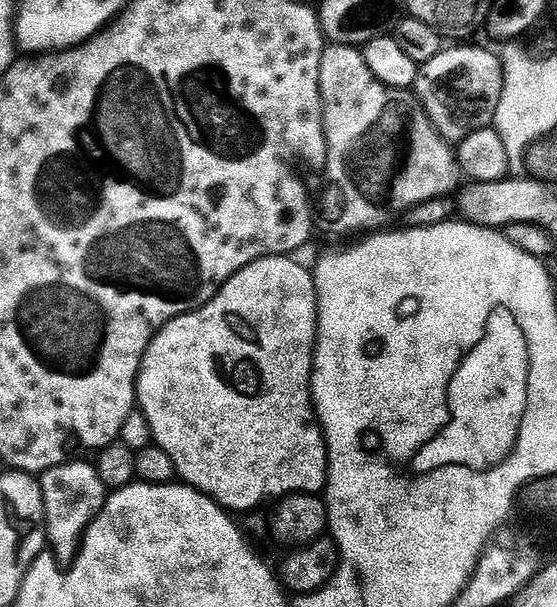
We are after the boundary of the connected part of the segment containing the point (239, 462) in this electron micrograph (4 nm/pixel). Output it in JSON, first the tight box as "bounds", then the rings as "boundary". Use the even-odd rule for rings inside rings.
{"bounds":[136,255,328,513],"boundary":[[[265,255],[263,259],[257,259],[249,263],[244,269],[240,269],[235,275],[222,284],[218,288],[218,292],[210,298],[207,303],[200,309],[189,311],[187,315],[177,315],[172,321],[168,321],[161,329],[154,334],[154,339],[148,345],[148,349],[142,355],[142,364],[138,370],[138,385],[136,388],[136,403],[144,413],[144,417],[148,417],[148,425],[152,425],[152,433],[154,434],[154,443],[160,449],[164,449],[164,453],[168,453],[168,457],[172,457],[172,465],[176,465],[178,470],[177,478],[181,480],[187,487],[194,487],[200,493],[204,493],[209,499],[220,504],[231,513],[239,513],[238,511],[250,511],[261,505],[269,495],[278,495],[277,497],[285,497],[287,495],[318,495],[325,492],[326,478],[328,477],[328,453],[326,452],[326,439],[322,435],[322,427],[318,423],[318,414],[314,411],[314,400],[310,397],[310,378],[314,372],[314,346],[318,340],[318,298],[316,297],[316,289],[314,288],[314,277],[309,266],[301,267],[297,263],[297,258],[289,255]]]}

